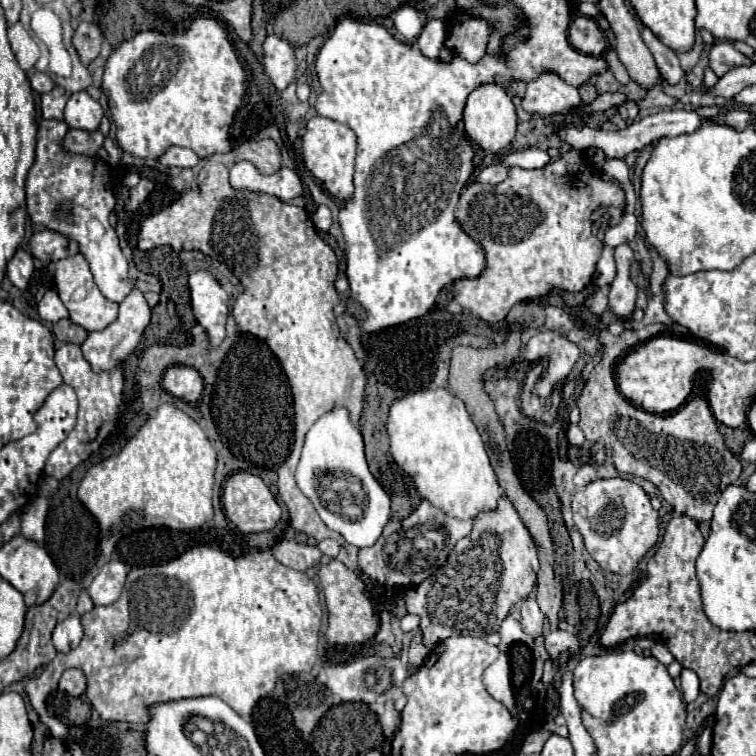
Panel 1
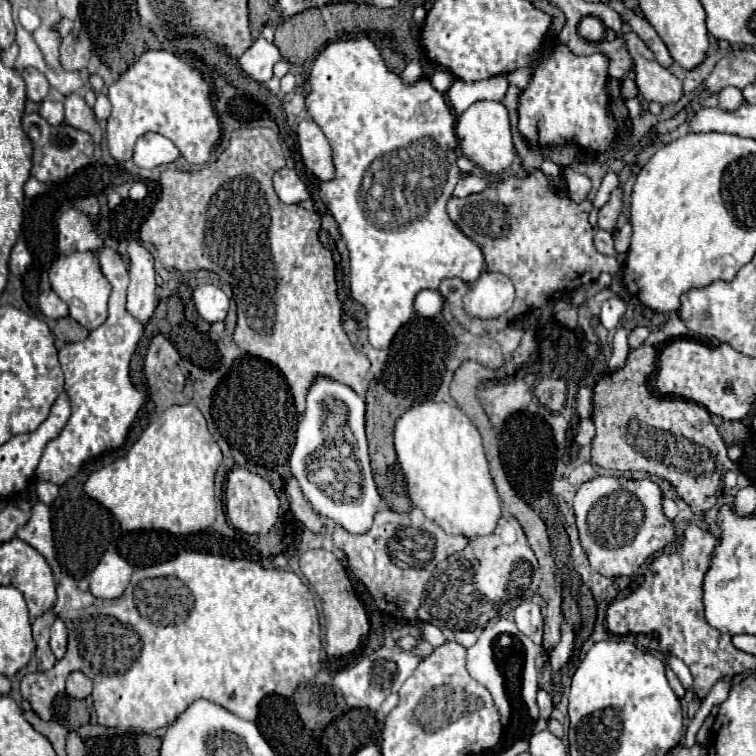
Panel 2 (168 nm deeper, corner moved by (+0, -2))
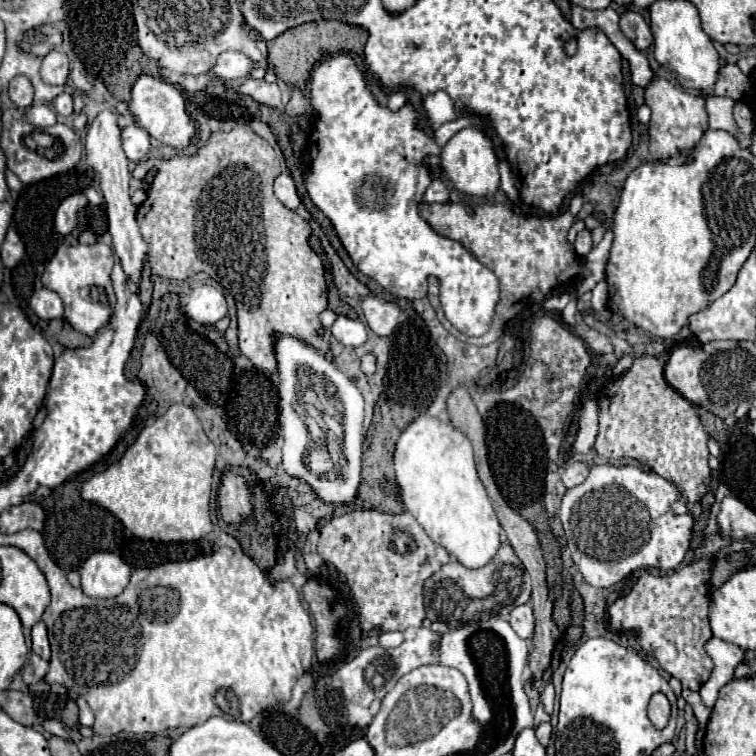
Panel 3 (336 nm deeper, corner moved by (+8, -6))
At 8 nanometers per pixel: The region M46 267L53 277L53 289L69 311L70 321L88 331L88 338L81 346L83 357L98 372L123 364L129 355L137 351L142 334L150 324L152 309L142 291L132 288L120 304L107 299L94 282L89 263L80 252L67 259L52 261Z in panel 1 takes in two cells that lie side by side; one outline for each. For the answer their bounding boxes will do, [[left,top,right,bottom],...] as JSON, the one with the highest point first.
[[47,252,119,332],[82,288,152,371]]

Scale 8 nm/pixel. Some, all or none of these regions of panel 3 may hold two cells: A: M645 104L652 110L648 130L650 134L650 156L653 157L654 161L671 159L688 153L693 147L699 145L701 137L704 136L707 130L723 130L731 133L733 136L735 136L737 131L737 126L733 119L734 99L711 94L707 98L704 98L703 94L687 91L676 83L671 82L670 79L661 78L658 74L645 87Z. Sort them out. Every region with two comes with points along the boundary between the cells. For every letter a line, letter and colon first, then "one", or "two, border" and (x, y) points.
A: two, border (705, 98), (704, 105), (709, 129)

